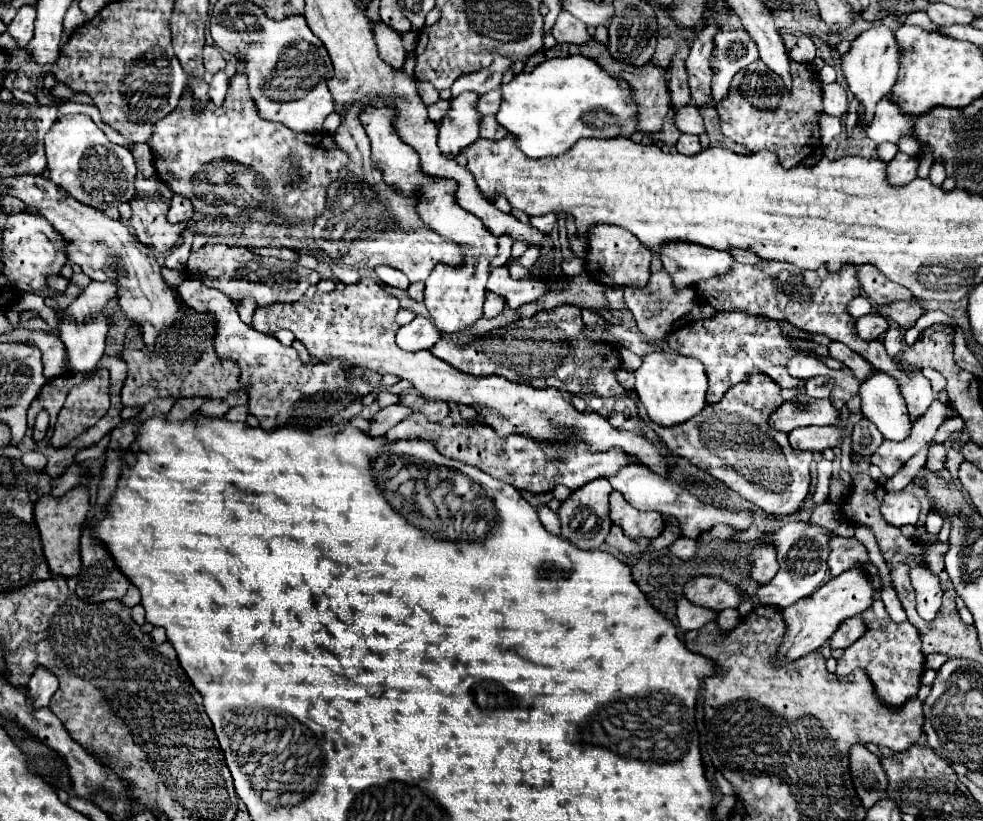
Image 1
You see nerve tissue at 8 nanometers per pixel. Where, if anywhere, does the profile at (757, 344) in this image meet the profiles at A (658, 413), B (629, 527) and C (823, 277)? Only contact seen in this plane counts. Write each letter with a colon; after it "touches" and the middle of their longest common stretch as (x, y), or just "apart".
A: touches (704, 368)
B: apart
C: touches (739, 311)

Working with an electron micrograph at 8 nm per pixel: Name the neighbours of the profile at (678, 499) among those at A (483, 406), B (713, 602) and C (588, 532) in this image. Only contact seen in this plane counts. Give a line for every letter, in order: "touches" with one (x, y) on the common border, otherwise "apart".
A: touches (652, 470)
B: apart
C: touches (610, 483)

